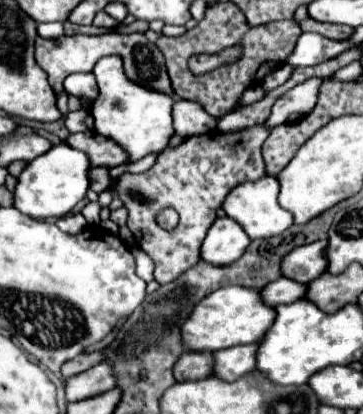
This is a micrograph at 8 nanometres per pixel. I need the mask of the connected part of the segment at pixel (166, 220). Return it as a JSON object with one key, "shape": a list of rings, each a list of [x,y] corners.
{"shape":[[[165,209],[157,219],[159,219],[161,227],[165,227],[165,229],[173,229],[173,227],[177,225],[177,221],[179,221],[179,215],[177,215],[173,209]]]}

